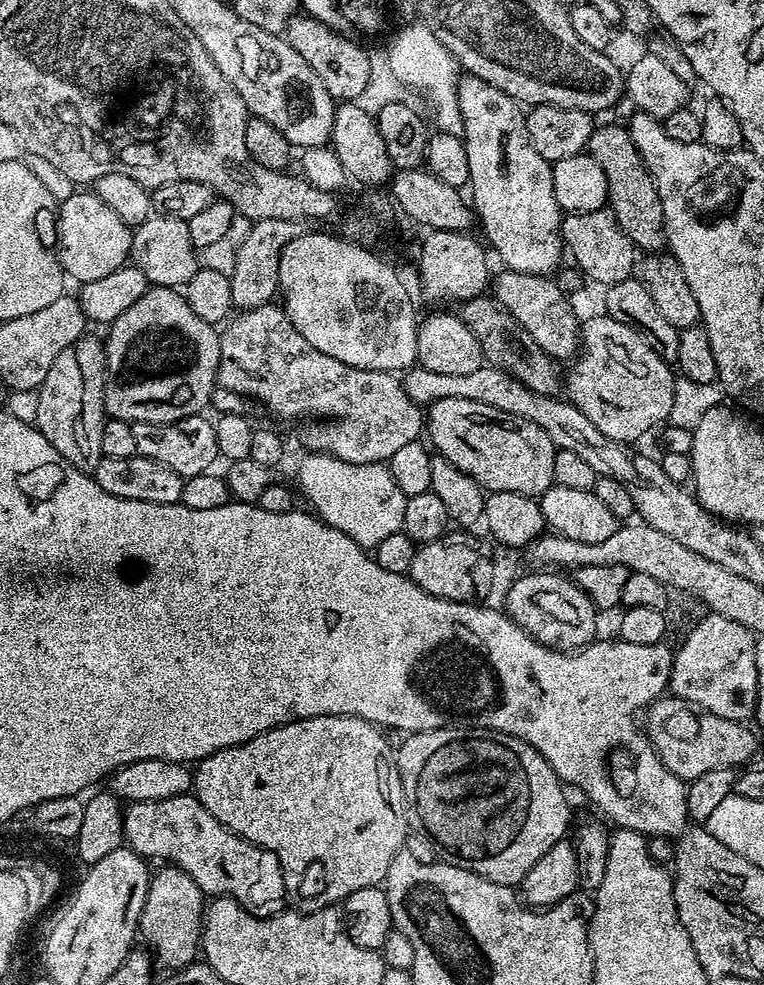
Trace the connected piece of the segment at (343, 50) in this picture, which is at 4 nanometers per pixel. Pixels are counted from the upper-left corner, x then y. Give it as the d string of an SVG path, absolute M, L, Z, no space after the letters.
M307 14L292 16L282 35L290 46L294 46L294 50L298 50L306 66L310 66L310 70L322 78L322 86L326 86L333 100L356 102L361 99L359 96L367 90L372 80L372 60L362 45L352 41L351 35L335 32L330 26Z

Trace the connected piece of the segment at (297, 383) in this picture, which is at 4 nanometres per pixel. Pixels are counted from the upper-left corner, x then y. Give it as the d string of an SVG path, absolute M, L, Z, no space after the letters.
M276 302L237 311L223 325L216 378L220 386L256 399L284 420L325 416L325 424L309 426L307 447L344 462L384 464L401 446L420 440L426 428L421 405L406 394L399 375L346 366L314 350Z

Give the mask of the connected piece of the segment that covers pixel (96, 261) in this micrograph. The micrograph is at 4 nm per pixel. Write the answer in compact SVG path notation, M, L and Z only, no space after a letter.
M76 190L70 198L62 201L58 208L56 217L56 246L60 258L60 267L64 269L69 277L78 280L81 285L98 278L103 278L114 273L119 268L127 265L132 251L132 228L106 202L102 202L96 197L95 191Z

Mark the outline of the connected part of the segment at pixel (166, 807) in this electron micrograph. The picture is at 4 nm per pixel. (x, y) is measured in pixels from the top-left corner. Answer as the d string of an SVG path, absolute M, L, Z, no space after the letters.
M187 794L178 797L165 798L162 801L138 801L136 803L129 803L124 808L124 844L131 848L133 852L145 858L153 858L157 856L158 859L164 860L160 862L174 862L175 867L181 868L186 874L190 874L190 878L194 878L194 882L200 889L202 889L209 897L215 898L218 896L229 896L238 901L250 914L255 916L271 916L281 911L280 904L286 897L286 889L284 887L284 875L282 874L282 866L278 862L278 858L270 850L260 848L256 844L251 844L249 840L243 840L238 834L234 834L222 822L218 822L218 818L214 818L214 814L210 814L210 810L206 810L206 806L202 806L202 802L198 802L195 795Z

